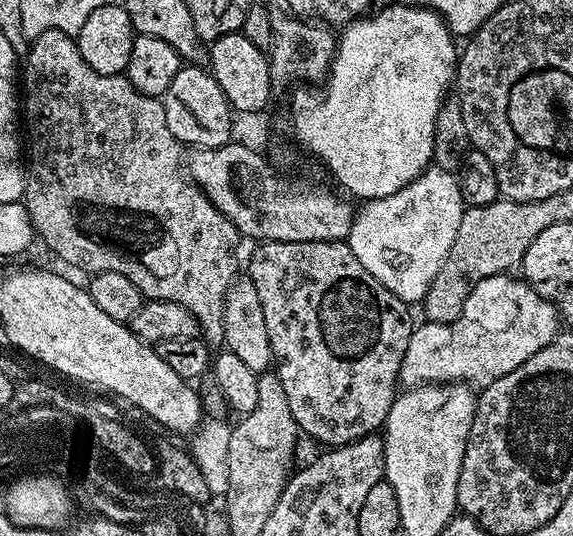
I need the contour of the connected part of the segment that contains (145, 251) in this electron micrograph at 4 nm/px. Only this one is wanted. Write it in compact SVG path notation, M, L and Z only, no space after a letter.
M45 30L40 36L30 41L25 52L27 61L21 64L21 112L27 115L27 136L31 139L31 164L26 165L27 188L23 192L23 200L28 210L34 228L34 235L47 243L51 252L56 252L65 263L75 263L79 268L88 268L88 273L116 272L125 274L129 282L141 290L147 300L168 300L177 302L177 306L185 306L199 323L202 339L208 345L223 344L223 311L225 298L232 284L237 279L235 273L235 259L239 256L241 237L233 222L215 208L213 202L197 187L194 180L185 175L185 148L169 130L165 122L165 106L162 99L141 94L127 80L126 75L110 76L97 74L85 58L81 58L76 37L68 36L61 30Z

